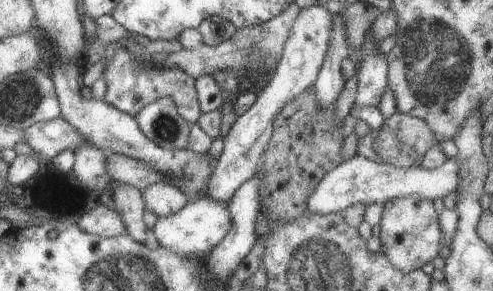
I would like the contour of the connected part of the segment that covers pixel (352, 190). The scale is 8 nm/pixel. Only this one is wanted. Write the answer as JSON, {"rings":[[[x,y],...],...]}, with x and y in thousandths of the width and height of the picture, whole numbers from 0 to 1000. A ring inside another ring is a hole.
{"rings":[[[720,533],[677,574],[633,656],[623,715],[633,735],[682,735],[720,701],[777,701],[803,677],[840,670],[848,680],[884,687],[921,663],[931,636],[927,550],[905,546],[888,577],[868,584],[854,570],[803,574],[795,553],[759,560]]]}

